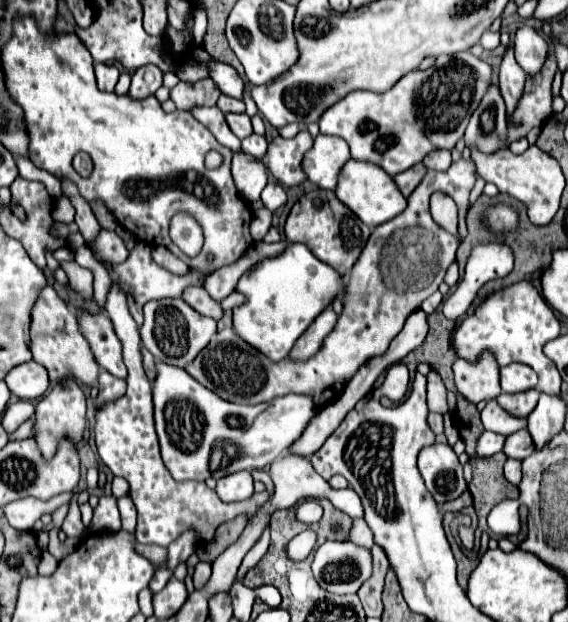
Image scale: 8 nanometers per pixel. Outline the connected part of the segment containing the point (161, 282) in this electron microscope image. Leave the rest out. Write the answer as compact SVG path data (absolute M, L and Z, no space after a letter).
M139 242L131 252L129 252L129 258L123 262L123 264L117 264L115 270L117 274L117 282L119 286L127 292L127 300L129 300L129 310L135 318L135 322L141 326L143 324L143 304L149 302L149 300L161 300L161 298L177 298L181 296L181 292L185 292L185 288L189 286L203 286L205 282L205 276L209 276L209 272L201 272L197 268L191 268L185 276L177 276L177 274L171 274L169 270L161 268L157 262L151 260L151 248L143 242Z

